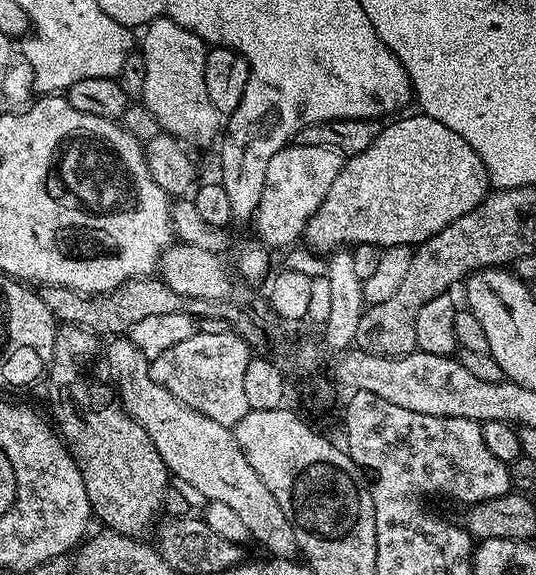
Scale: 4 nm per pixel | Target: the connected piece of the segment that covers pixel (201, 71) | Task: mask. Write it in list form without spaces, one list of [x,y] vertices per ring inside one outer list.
[[[154,18],[142,34],[141,53],[145,60],[142,105],[157,116],[162,133],[171,134],[184,144],[192,142],[195,146],[207,146],[215,137],[216,141],[221,134],[221,115],[217,108],[213,108],[213,100],[209,100],[209,91],[205,88],[208,43],[189,28],[168,18]]]

